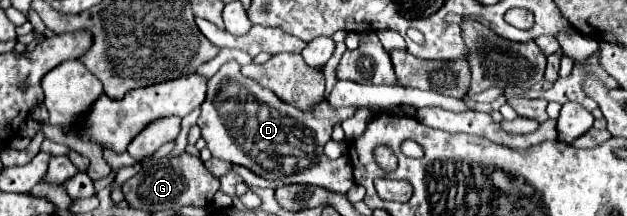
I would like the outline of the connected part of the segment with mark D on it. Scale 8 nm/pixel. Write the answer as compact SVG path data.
M228 61L208 81L198 125L212 157L244 165L260 177L280 179L286 185L306 183L346 195L354 185L352 167L346 159L330 161L324 155L324 145L330 141L332 127L350 115L354 115L354 107L332 109L326 101L312 111L290 107L276 95L270 95L268 89L246 79L236 61Z

